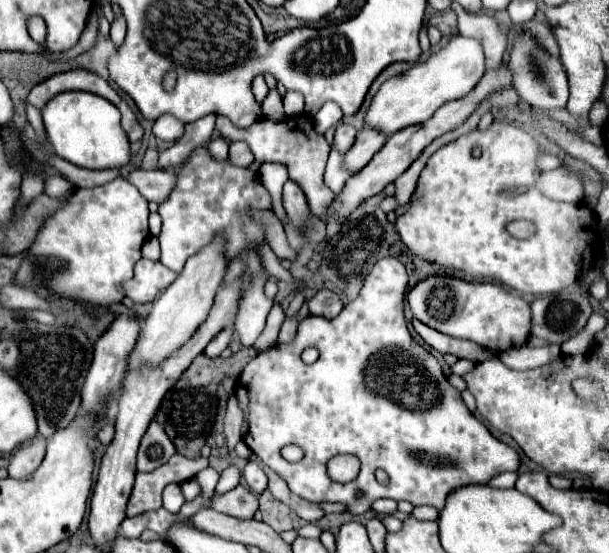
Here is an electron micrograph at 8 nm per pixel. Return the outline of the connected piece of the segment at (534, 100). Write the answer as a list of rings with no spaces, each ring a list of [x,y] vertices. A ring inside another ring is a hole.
[[[518,35],[514,41],[514,49],[510,53],[510,67],[514,71],[514,89],[520,99],[532,107],[540,109],[558,109],[566,107],[568,101],[568,79],[562,69],[560,59],[548,55],[534,39],[526,35]]]

